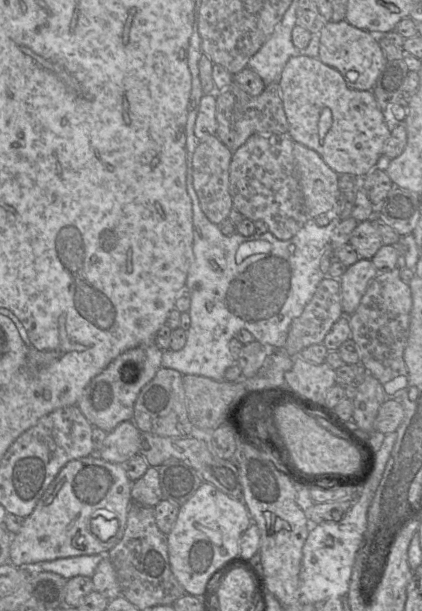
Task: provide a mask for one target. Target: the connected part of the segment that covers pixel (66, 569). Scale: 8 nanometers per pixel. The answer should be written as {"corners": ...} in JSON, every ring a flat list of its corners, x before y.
{"corners":[[81,555,58,558,52,561,43,561,33,565,22,565,19,567,33,567,34,571,54,572,67,580,75,576,87,576,92,578,98,564,104,556,106,555]]}

